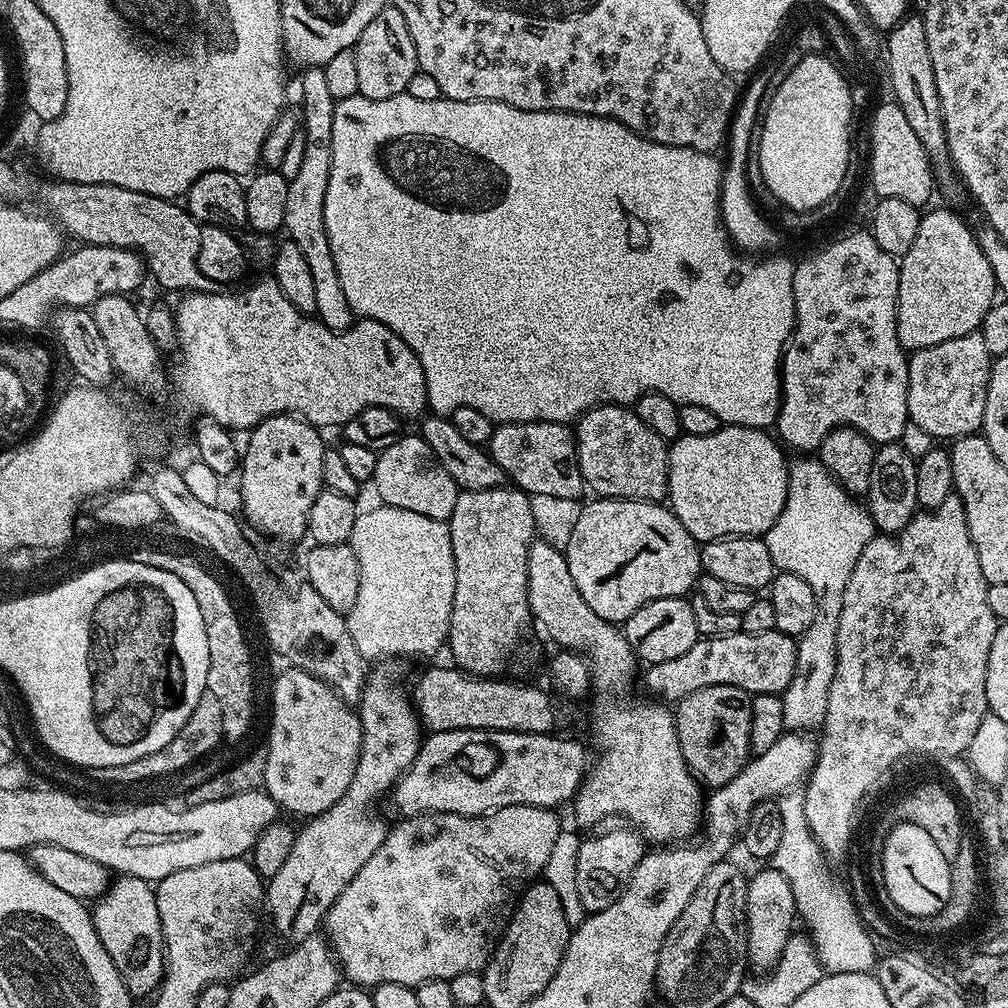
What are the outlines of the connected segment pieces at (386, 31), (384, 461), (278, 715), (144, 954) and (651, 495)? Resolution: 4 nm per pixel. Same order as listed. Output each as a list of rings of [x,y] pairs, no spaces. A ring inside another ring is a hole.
[[[391,6],[384,8],[362,30],[354,45],[358,62],[358,93],[365,101],[390,100],[407,93],[410,78],[418,70],[414,38],[410,38],[410,30],[406,30],[406,18],[398,9]]]
[[[418,434],[401,435],[394,446],[377,455],[371,483],[376,484],[376,492],[387,507],[414,510],[414,514],[424,514],[426,518],[445,522],[454,514],[454,502],[458,502],[461,494],[454,478],[450,478],[442,462],[438,462],[434,450],[430,450]]]
[[[293,666],[287,670],[270,684],[272,725],[262,788],[283,811],[311,818],[330,810],[354,778],[360,757],[360,718],[318,677]]]
[[[124,874],[113,879],[93,904],[96,905],[91,905],[90,913],[94,930],[114,966],[122,970],[128,993],[133,998],[151,997],[164,979],[165,957],[155,887],[142,878]]]
[[[598,404],[575,421],[574,435],[580,473],[597,497],[657,502],[667,497],[669,445],[631,407]]]

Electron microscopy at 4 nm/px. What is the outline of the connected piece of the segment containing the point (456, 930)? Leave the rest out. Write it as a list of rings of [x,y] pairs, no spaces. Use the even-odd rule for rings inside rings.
[[[506,806],[499,808],[496,812],[490,812],[486,816],[459,816],[458,814],[446,814],[445,812],[425,812],[422,816],[410,816],[401,819],[401,824],[393,823],[388,830],[388,836],[382,842],[382,846],[378,846],[378,850],[374,850],[374,854],[370,854],[370,862],[366,862],[366,866],[362,866],[362,870],[358,870],[356,877],[349,882],[348,885],[342,890],[342,894],[332,904],[332,909],[329,910],[326,917],[326,928],[328,924],[328,932],[326,931],[327,939],[330,941],[330,947],[336,954],[336,959],[342,969],[343,975],[348,976],[353,985],[363,986],[365,989],[371,990],[376,985],[382,982],[398,982],[405,984],[411,988],[415,988],[417,984],[422,982],[430,982],[431,980],[453,980],[458,974],[466,974],[467,972],[480,972],[488,965],[489,960],[492,958],[493,952],[496,951],[496,945],[500,942],[500,937],[504,934],[504,929],[508,926],[508,918],[512,914],[514,901],[517,899],[518,893],[527,888],[529,884],[533,883],[543,873],[546,866],[546,858],[550,858],[550,850],[554,850],[554,842],[558,838],[558,834],[562,830],[562,824],[556,817],[557,813],[550,808],[539,808],[538,806]]]

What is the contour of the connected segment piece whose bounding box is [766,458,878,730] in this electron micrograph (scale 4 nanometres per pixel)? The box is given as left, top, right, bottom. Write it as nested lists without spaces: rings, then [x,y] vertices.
[[[800,458],[797,464],[793,463],[790,468],[790,475],[788,478],[788,497],[784,503],[782,514],[778,514],[778,518],[774,522],[774,526],[770,526],[770,530],[766,534],[766,543],[770,550],[770,558],[773,565],[779,571],[789,572],[790,574],[798,574],[798,578],[802,578],[802,582],[810,585],[810,590],[814,590],[814,598],[816,599],[816,609],[814,610],[814,623],[806,630],[806,634],[802,634],[796,640],[796,673],[790,682],[790,686],[784,689],[782,699],[784,701],[784,727],[788,730],[812,730],[808,728],[819,729],[826,718],[826,706],[830,702],[830,688],[834,682],[836,674],[836,647],[838,646],[838,618],[842,614],[842,598],[846,586],[850,582],[850,574],[854,574],[854,566],[858,566],[858,558],[862,554],[862,550],[873,536],[877,535],[878,529],[875,522],[872,520],[872,515],[868,513],[867,507],[863,503],[857,502],[853,497],[845,492],[844,487],[828,473],[828,469],[820,463],[816,458]]]

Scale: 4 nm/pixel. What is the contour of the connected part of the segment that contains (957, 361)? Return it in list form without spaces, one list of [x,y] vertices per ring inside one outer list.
[[[979,331],[938,342],[938,346],[915,349],[908,357],[908,419],[911,427],[921,428],[928,436],[937,436],[940,442],[952,442],[961,436],[979,433],[984,427],[993,359]]]

